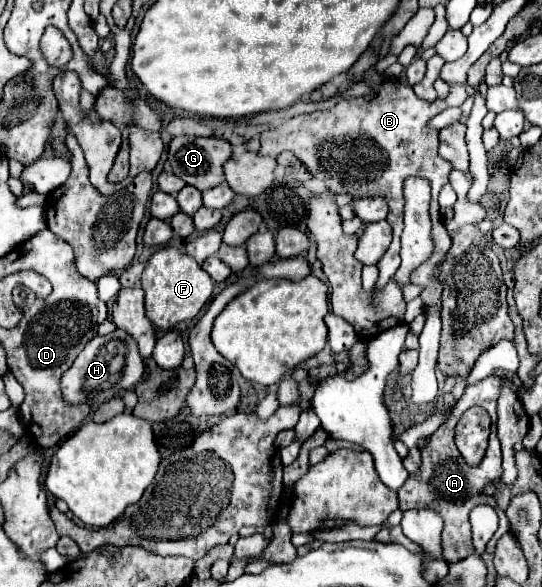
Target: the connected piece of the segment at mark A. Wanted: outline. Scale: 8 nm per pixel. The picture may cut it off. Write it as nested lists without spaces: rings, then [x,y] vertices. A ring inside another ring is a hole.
[[[497,371],[493,375],[489,375],[487,379],[471,385],[465,389],[463,397],[449,409],[445,423],[429,437],[427,445],[421,449],[421,467],[415,475],[409,475],[409,479],[405,481],[405,485],[397,491],[399,493],[399,503],[401,509],[431,509],[437,511],[445,523],[443,527],[443,535],[441,535],[441,545],[443,545],[443,559],[447,563],[453,561],[461,561],[465,557],[469,557],[473,553],[473,543],[471,543],[471,525],[469,525],[469,513],[473,507],[477,505],[491,505],[497,515],[499,515],[499,529],[495,531],[493,539],[487,543],[487,553],[495,551],[495,543],[497,539],[509,531],[509,521],[505,517],[505,513],[491,504],[491,497],[483,495],[483,487],[489,485],[491,481],[499,479],[503,473],[502,468],[502,451],[501,443],[497,439],[497,395],[499,395],[499,385],[503,377],[515,377],[515,391],[523,393],[521,389],[521,379],[513,373],[503,373]],[[473,405],[483,407],[485,411],[489,411],[493,423],[491,423],[491,437],[489,437],[489,447],[487,447],[487,455],[481,459],[481,463],[477,467],[467,465],[467,461],[459,455],[459,449],[455,447],[453,441],[453,429],[459,421],[459,417]]]

